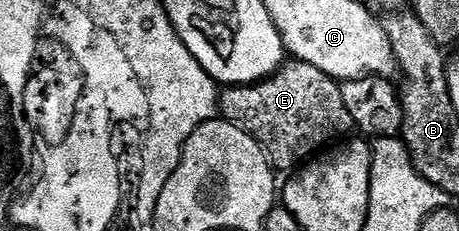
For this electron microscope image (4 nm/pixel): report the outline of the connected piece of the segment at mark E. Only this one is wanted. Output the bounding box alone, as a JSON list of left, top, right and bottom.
[218,61,354,173]

